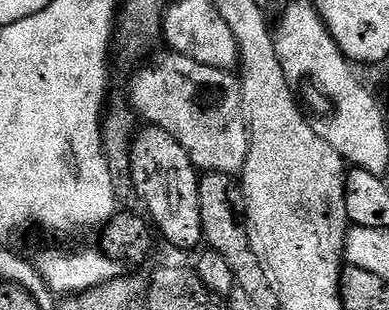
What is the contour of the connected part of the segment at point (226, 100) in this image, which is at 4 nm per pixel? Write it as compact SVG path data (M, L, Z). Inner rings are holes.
M156 54L151 61L155 63L143 65L148 67L141 68L131 79L129 102L136 116L144 124L165 129L165 133L175 138L177 145L189 154L196 170L206 174L219 172L232 177L240 174L250 143L247 119L243 115L241 81L232 72L201 65L189 57L163 54ZM199 87L224 87L227 91L217 105L205 109L197 99Z

